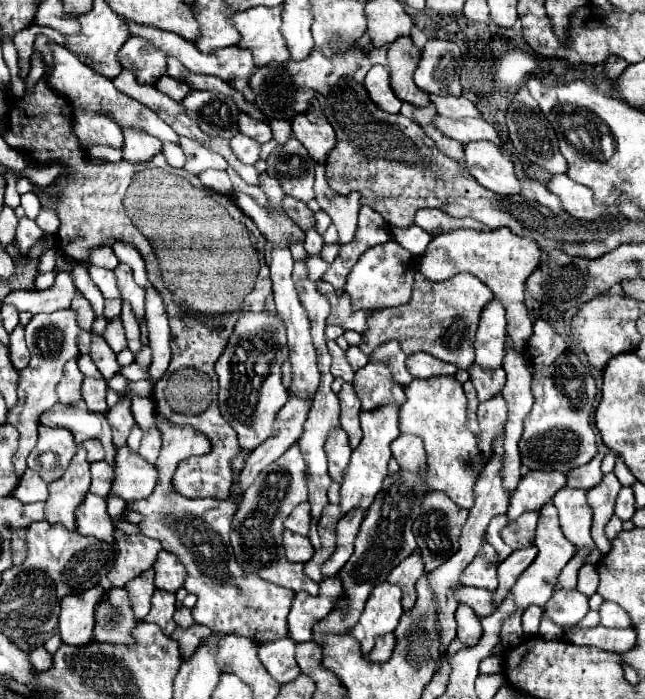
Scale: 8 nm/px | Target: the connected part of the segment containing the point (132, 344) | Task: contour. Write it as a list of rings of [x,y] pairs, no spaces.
[[[123,302],[123,310],[121,310],[121,320],[123,320],[123,328],[127,334],[127,342],[129,342],[129,350],[135,354],[141,348],[141,340],[139,340],[139,320],[135,318],[131,304]]]

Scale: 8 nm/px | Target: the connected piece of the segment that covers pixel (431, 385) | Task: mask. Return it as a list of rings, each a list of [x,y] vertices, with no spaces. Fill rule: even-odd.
[[[433,376],[425,380],[413,380],[403,388],[407,402],[399,410],[399,430],[415,434],[423,440],[427,452],[429,488],[441,490],[455,500],[461,508],[473,506],[473,486],[483,468],[483,460],[477,448],[477,438],[467,430],[467,398],[463,386],[455,376]],[[457,464],[465,466],[463,474],[455,474]]]

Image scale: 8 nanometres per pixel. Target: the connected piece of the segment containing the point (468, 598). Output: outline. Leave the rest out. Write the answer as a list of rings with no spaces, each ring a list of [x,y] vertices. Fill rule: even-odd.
[[[459,586],[459,590],[455,590],[455,600],[459,604],[467,604],[469,608],[475,610],[475,614],[479,614],[479,618],[489,616],[495,606],[493,606],[493,592],[487,590],[479,590],[479,588],[469,588],[469,586]]]

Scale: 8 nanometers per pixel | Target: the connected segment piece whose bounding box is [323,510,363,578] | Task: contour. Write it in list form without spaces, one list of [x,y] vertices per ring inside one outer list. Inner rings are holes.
[[[353,510],[347,516],[343,516],[337,524],[337,548],[323,564],[323,578],[333,578],[339,574],[339,570],[345,566],[349,556],[353,554],[355,536],[359,532],[359,524],[363,520],[363,510]]]

